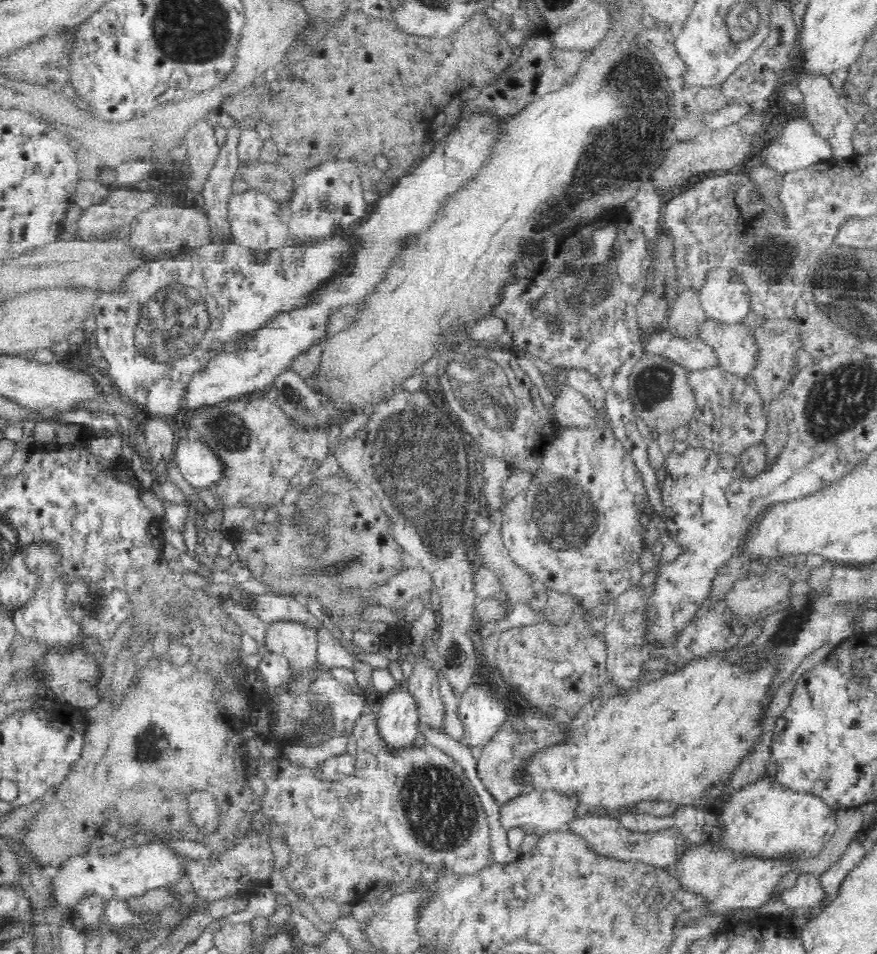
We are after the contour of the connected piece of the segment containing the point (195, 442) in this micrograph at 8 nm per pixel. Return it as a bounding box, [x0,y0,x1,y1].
[173,428,221,489]

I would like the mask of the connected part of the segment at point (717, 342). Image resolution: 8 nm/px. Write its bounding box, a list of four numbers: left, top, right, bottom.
[697,319,759,383]

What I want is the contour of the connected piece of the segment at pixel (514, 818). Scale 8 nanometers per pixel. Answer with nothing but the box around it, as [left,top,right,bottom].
[500,789,581,836]

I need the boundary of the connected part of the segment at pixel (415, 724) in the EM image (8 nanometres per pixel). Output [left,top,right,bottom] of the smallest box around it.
[376,684,420,750]

